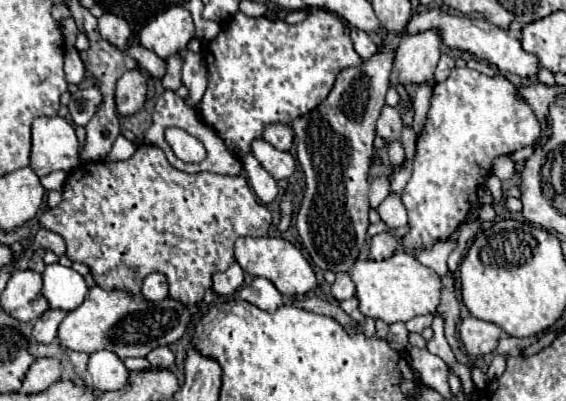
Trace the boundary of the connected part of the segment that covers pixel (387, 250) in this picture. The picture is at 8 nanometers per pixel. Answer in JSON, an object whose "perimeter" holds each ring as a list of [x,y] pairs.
{"perimeter":[[[388,229],[380,235],[370,237],[368,259],[388,259],[394,255],[396,247],[398,247],[398,239],[394,237],[394,229]]]}

